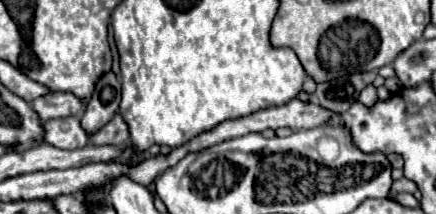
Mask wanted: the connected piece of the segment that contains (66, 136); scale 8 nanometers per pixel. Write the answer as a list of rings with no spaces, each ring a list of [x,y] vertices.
[[[77,116],[47,120],[43,126],[45,126],[45,142],[61,150],[77,150],[87,146],[89,142],[89,136],[81,128]]]

